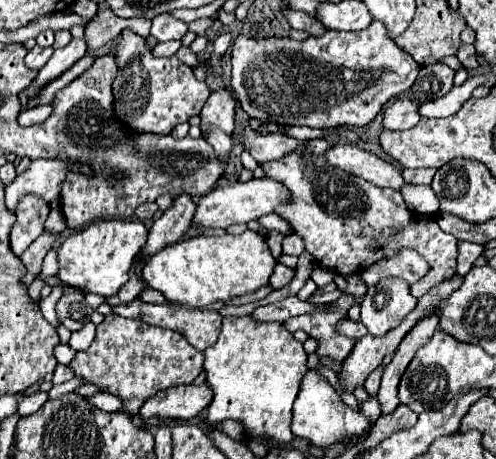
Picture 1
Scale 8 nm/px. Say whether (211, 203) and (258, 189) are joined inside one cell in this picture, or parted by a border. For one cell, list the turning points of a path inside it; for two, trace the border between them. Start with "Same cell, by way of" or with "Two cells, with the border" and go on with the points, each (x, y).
Same cell, by way of (233, 196)

